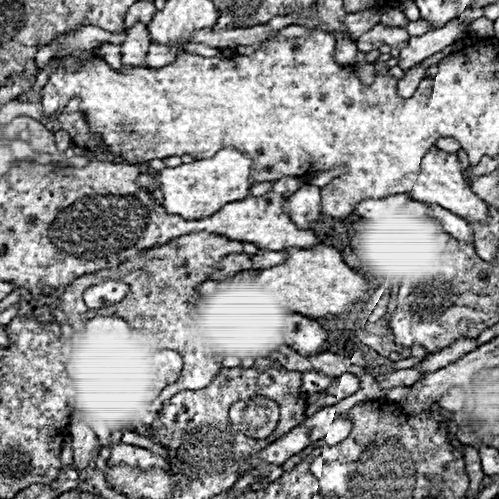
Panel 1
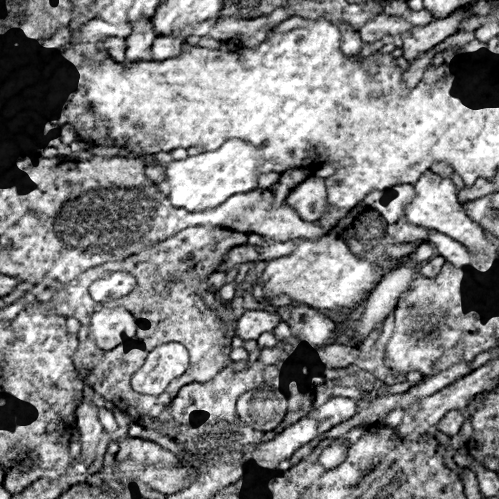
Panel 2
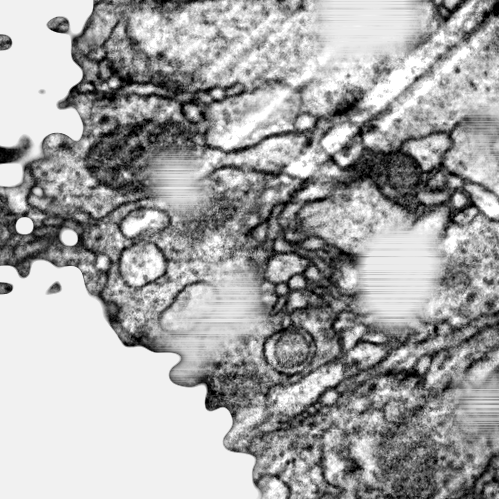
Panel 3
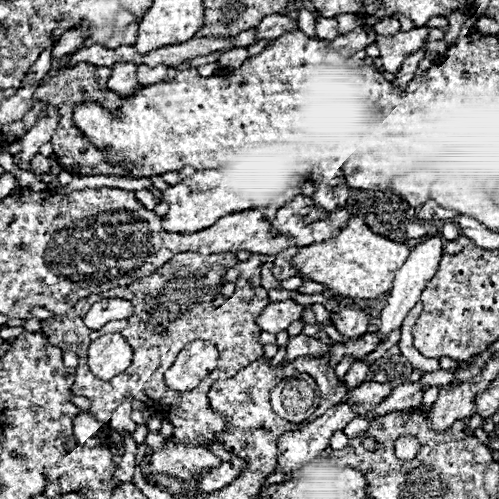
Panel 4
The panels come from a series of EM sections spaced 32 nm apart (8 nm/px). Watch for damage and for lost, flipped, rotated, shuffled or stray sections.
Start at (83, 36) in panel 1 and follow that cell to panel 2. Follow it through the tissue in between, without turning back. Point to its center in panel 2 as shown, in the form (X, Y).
(96, 28)

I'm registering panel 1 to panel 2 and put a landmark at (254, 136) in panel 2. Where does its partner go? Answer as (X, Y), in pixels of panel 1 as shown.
(250, 144)

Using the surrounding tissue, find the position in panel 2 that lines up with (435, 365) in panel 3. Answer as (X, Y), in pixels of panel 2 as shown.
(408, 417)

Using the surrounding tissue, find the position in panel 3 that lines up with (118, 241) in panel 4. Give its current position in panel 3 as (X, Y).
(161, 150)

